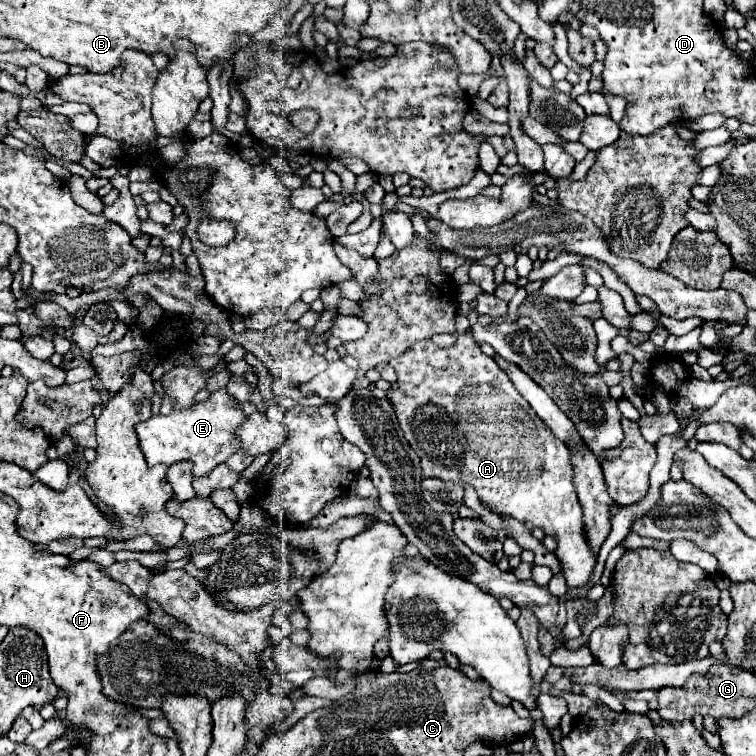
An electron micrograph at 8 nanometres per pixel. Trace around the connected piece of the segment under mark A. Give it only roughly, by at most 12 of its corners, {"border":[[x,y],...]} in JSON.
{"border":[[462,332],[392,358],[422,474],[556,538],[588,598],[568,448]]}

